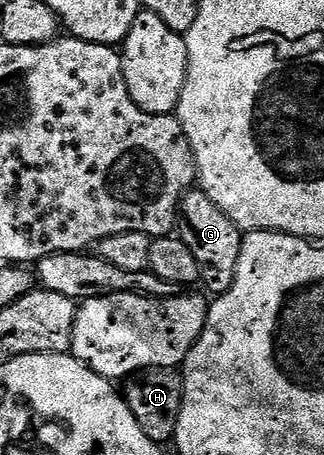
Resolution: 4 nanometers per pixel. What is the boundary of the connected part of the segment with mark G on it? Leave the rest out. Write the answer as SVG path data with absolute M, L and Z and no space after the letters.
M198 187L192 188L179 201L177 236L185 243L185 247L189 247L189 251L193 251L193 259L199 268L199 280L202 288L208 289L208 294L218 295L233 287L233 279L237 275L237 259L241 259L244 230L235 225L233 219L229 219L229 215L225 215L225 211L221 211L221 207L217 207L217 203L213 203L213 199L206 197L203 190Z

